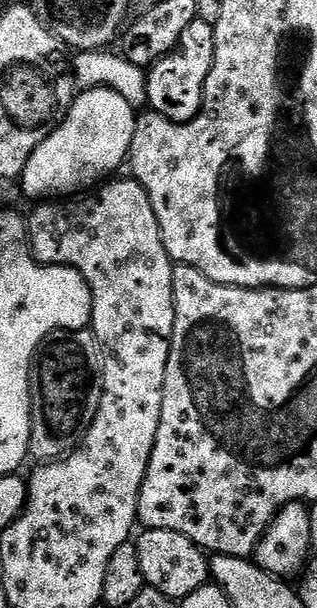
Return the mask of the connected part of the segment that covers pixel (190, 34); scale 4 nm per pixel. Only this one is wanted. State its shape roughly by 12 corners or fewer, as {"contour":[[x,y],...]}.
{"contour":[[196,17],[155,66],[147,108],[186,125],[204,107],[216,27]]}

